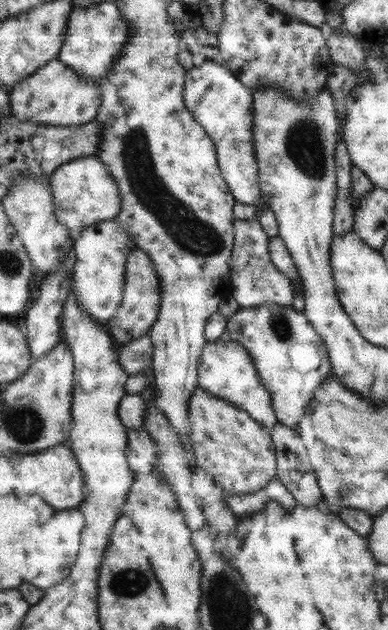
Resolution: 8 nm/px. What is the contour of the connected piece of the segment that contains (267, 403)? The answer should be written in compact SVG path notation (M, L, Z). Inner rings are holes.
M227 334L215 341L221 357L213 357L213 341L206 342L207 349L202 351L199 358L198 387L246 411L263 428L272 429L278 423L273 402L269 392L259 379L251 354L246 347L235 340L229 347L229 341L225 341L225 338L227 338Z

